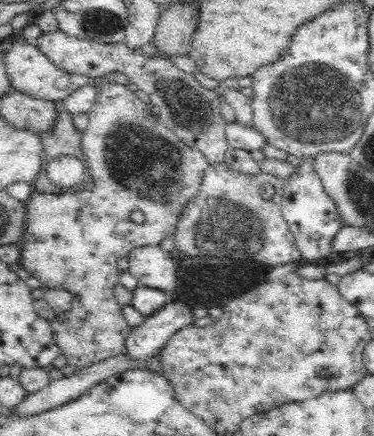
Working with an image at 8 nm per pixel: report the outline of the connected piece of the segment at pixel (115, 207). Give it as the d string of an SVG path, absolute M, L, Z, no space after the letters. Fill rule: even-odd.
M103 76L96 77L91 80L92 84L97 87L97 98L95 104L89 110L88 116L90 118L89 126L85 130L85 134L82 135L80 143L83 151L83 160L85 166L89 166L90 173L92 174L92 182L94 187L91 191L85 189L77 193L40 193L33 191L32 195L24 202L26 208L26 229L23 236L19 241L20 249L20 262L17 266L25 269L30 276L38 278L42 285L49 289L65 289L69 291L72 296L72 306L67 312L56 313L56 315L49 321L51 323L51 330L53 331L53 339L55 344L61 349L61 354L67 359L67 364L76 368L85 368L105 360L111 356L120 355L125 350L125 343L127 335L132 331L132 327L129 326L121 309L123 306L119 305L119 302L113 295L113 287L118 284L118 277L120 276L120 269L118 268L118 260L121 257L127 257L129 251L132 251L135 247L157 246L161 244L165 238L170 238L171 234L175 232L177 226L177 220L181 216L181 210L185 208L185 204L189 204L189 200L193 200L197 194L199 194L201 188L201 182L204 176L204 170L210 165L209 161L205 158L205 155L186 145L181 139L178 138L169 128L165 127L151 111L147 103L141 101L135 92L127 89L127 85L121 85L115 83L115 81L106 81ZM135 210L141 210L145 216L145 220L141 224L137 224L131 221L132 212Z

